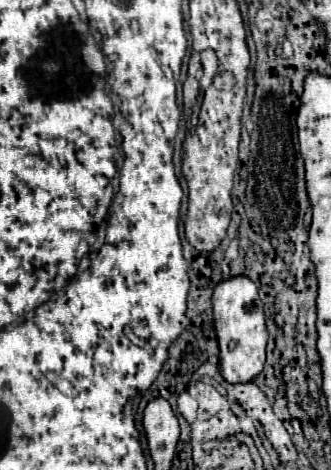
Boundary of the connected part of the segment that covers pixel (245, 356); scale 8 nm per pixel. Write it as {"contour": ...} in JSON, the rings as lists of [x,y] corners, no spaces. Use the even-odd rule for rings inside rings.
{"contour":[[[245,276],[219,282],[213,292],[213,318],[221,350],[219,352],[221,376],[233,384],[255,380],[263,370],[267,347],[265,314],[263,314],[263,302],[257,296],[257,286]]]}

